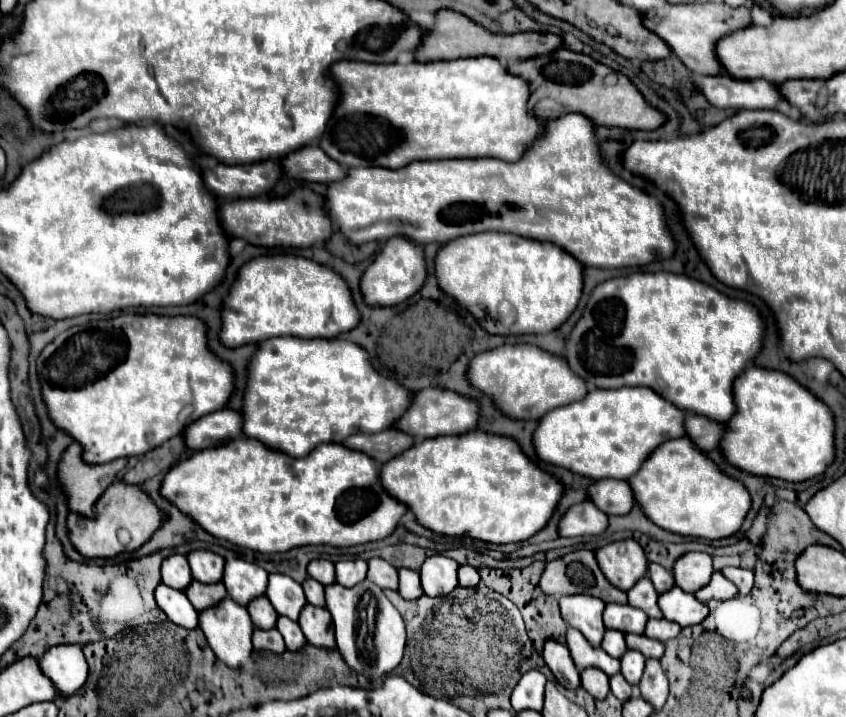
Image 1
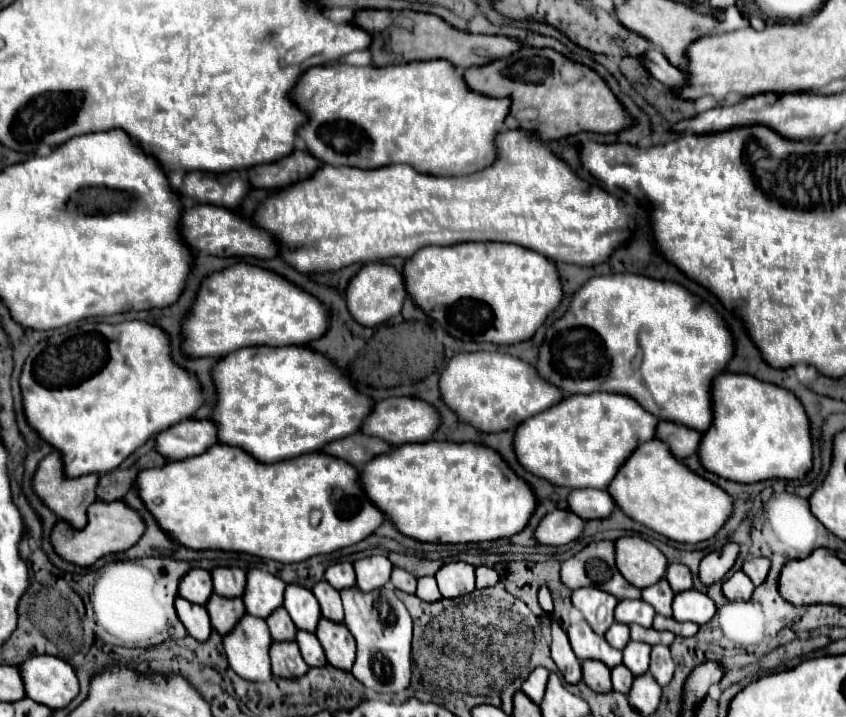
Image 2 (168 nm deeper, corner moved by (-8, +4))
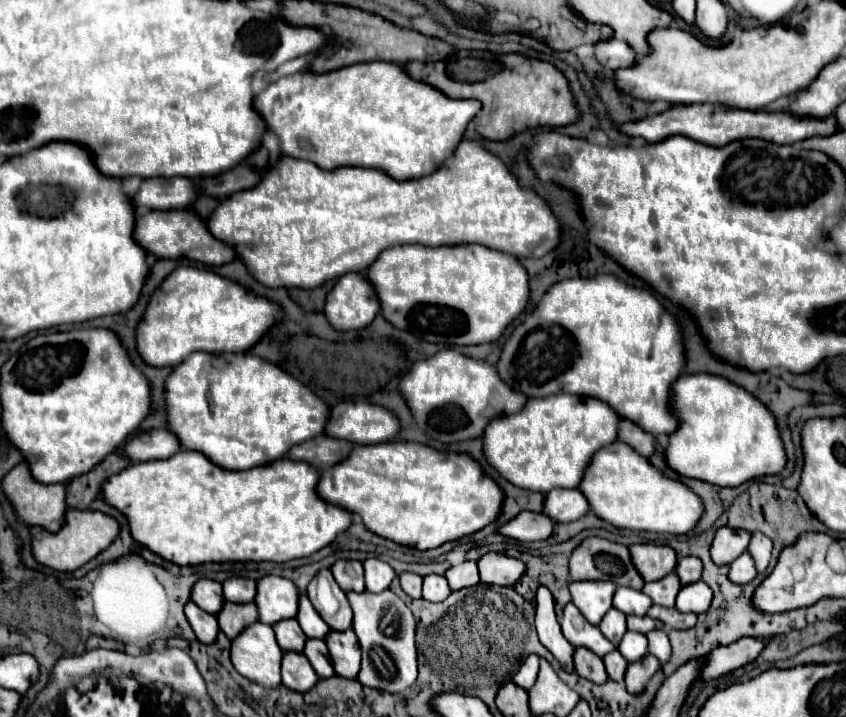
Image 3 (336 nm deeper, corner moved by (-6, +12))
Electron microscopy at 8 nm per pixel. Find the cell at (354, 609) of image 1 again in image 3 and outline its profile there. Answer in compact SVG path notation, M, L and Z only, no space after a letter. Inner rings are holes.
M391 590L371 594L371 592L349 592L347 594L353 608L353 630L359 638L363 664L359 672L359 682L367 688L383 692L403 692L417 680L417 646L415 646L415 618L411 610L399 600Z

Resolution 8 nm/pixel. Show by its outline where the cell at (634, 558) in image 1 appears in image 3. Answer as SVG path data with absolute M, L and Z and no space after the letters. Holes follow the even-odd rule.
M635 544L629 548L633 564L645 582L661 580L671 574L677 566L677 552L671 546L655 544Z

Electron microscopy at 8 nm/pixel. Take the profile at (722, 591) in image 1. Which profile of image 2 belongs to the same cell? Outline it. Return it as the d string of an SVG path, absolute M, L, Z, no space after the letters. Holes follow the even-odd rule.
M739 570L739 572L735 572L731 578L727 578L727 580L723 582L721 590L723 590L723 596L729 598L729 600L739 598L739 596L745 598L745 600L749 600L751 594L753 594L753 590L755 590L755 586L753 586L751 580Z

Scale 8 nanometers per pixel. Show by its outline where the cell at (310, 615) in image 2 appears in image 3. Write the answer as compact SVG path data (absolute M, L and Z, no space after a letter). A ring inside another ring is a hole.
M307 596L299 598L299 614L297 614L297 622L301 624L301 630L307 634L307 638L319 638L325 640L325 634L331 630L321 616L315 612L313 604L309 602Z

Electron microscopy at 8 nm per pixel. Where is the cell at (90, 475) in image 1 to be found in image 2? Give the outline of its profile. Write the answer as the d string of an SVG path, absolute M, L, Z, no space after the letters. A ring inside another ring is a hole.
M51 452L45 456L35 472L33 488L37 496L63 520L67 520L73 528L83 528L87 522L87 508L97 500L97 486L99 486L99 474L87 474L81 478L67 478L61 452Z

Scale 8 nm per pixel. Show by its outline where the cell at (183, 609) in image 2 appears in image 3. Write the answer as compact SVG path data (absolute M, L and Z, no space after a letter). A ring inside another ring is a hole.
M189 602L185 606L185 616L189 620L189 624L193 626L199 642L203 644L211 644L215 642L217 638L217 632L219 632L219 626L217 626L217 618L213 618L211 614L199 610L199 606L195 606L193 602Z

